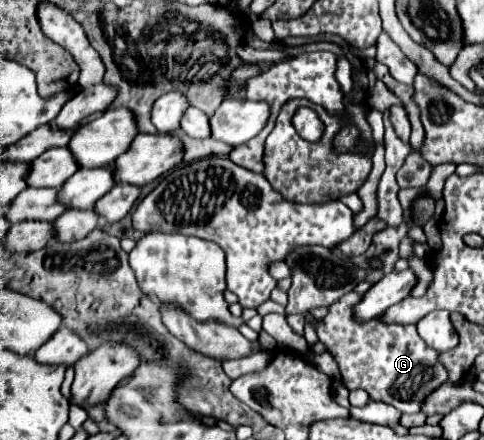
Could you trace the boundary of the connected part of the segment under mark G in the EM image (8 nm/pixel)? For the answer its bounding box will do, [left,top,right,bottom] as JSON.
[315,291,449,413]

